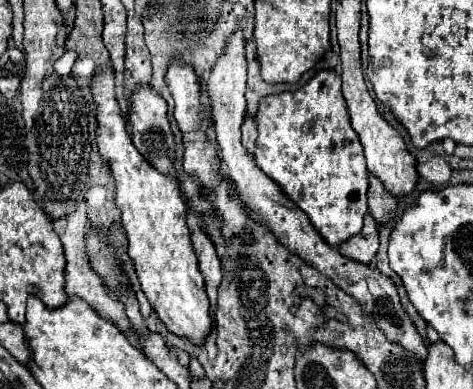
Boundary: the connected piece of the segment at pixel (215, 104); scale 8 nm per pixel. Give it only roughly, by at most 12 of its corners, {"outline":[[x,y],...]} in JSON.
{"outline":[[245,40],[209,80],[221,158],[237,194],[289,252],[353,296],[425,362],[397,284],[345,258],[241,146]]}

